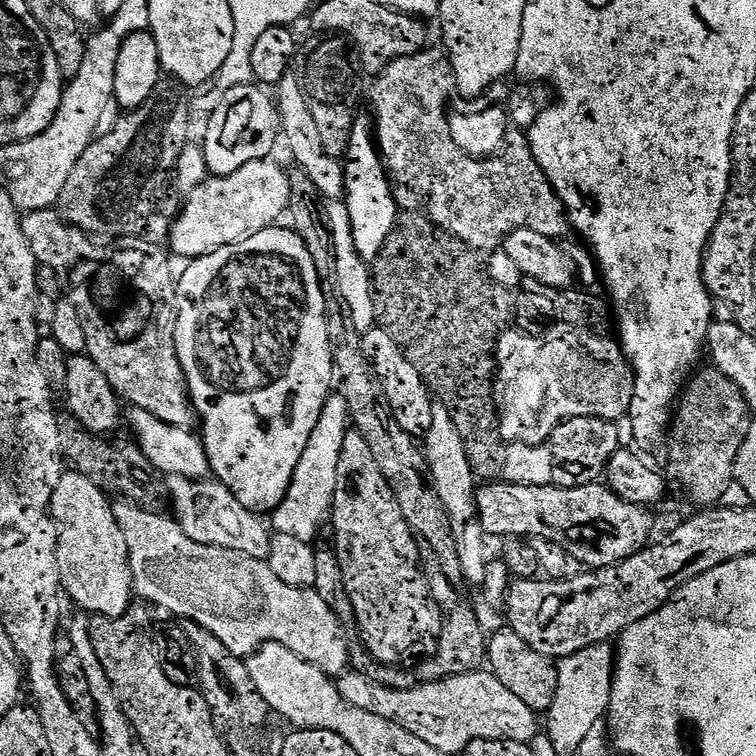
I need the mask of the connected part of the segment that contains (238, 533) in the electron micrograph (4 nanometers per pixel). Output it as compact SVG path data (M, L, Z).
M182 475L165 479L173 517L190 541L206 545L215 551L241 553L244 546L244 524L247 511L227 487L212 480L192 480Z

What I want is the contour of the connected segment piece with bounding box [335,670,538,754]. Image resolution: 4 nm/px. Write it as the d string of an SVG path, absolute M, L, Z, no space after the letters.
M348 670L335 681L335 685L338 694L350 706L358 706L358 710L367 710L369 714L378 714L378 718L386 718L402 726L402 730L414 734L414 738L422 738L422 742L449 754L463 753L464 747L475 740L513 740L519 744L528 744L537 739L537 713L520 698L514 698L514 694L510 694L510 690L506 690L506 686L502 686L502 682L498 682L498 678L488 670L460 673L444 680L430 681L428 684L415 684L410 689L390 689Z

